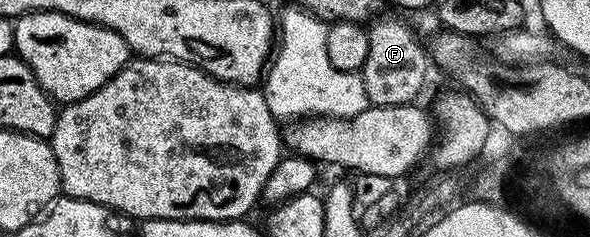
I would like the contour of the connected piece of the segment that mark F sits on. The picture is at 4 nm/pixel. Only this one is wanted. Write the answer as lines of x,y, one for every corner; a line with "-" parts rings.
378,17
372,20
368,28
369,40
367,41
367,61
359,72
363,86
367,91
370,104
374,107
398,107
404,103
412,104
413,99
425,87
425,78
431,71
431,55
423,44
417,40
417,35
401,19
385,19

